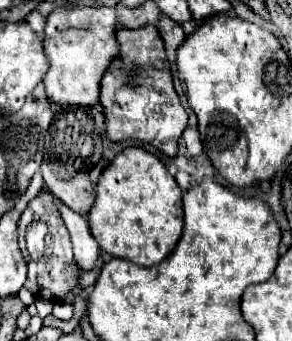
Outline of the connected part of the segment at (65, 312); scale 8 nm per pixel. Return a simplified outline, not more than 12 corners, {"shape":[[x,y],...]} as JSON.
{"shape":[[54,304],[54,316],[70,320],[74,314],[72,304]]}

